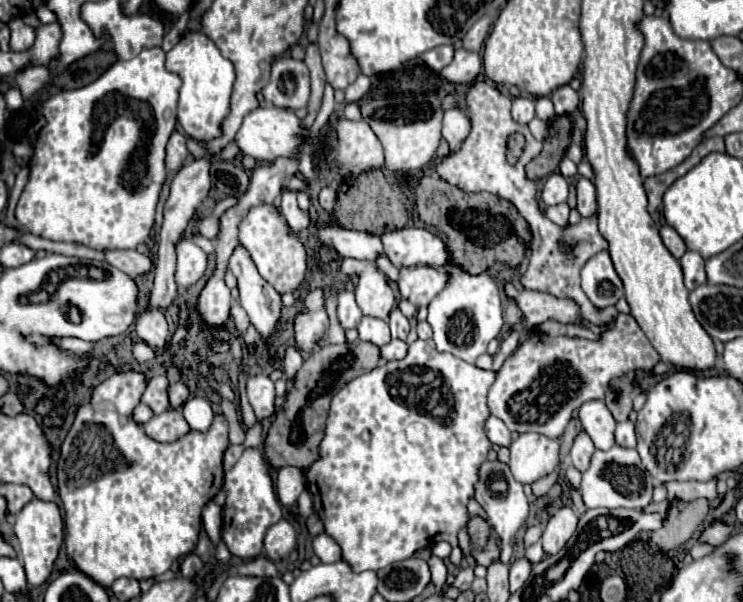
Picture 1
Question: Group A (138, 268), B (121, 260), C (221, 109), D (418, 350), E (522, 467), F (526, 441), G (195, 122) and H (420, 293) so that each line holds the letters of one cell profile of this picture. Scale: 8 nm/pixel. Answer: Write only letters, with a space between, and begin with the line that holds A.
A B
C G
D
E F
H

